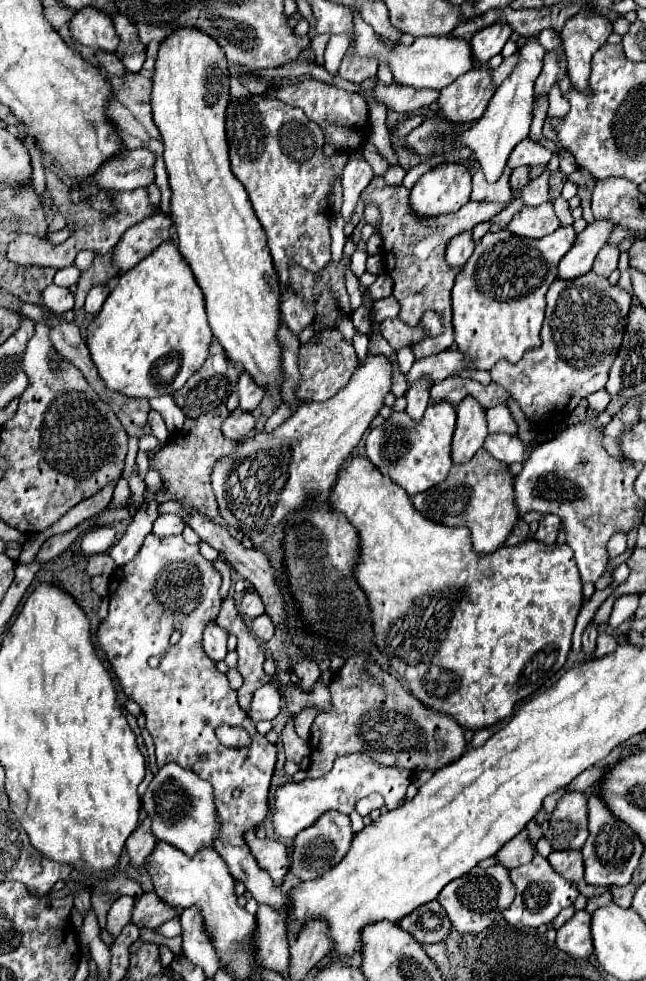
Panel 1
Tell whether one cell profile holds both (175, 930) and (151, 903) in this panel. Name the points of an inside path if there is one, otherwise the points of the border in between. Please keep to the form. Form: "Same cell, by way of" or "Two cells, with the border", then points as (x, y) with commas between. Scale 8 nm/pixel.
Two cells, with the border (154, 930), (155, 928), (161, 927), (165, 922), (168, 922), (169, 920), (172, 920), (176, 917), (180, 917)

